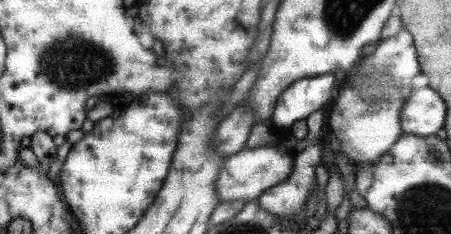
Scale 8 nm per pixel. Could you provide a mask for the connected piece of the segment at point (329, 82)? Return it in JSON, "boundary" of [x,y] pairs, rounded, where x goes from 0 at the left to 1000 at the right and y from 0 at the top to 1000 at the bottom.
{"boundary":[[[716,316],[690,333],[661,338],[641,372],[634,372],[623,402],[616,406],[614,440],[608,457],[603,491],[603,526],[614,551],[641,551],[665,509],[681,509],[694,474],[707,474],[732,432],[741,427],[749,346],[741,316]]]}

